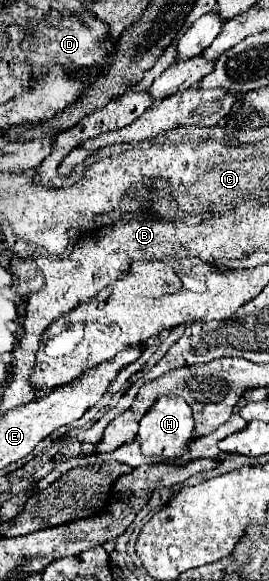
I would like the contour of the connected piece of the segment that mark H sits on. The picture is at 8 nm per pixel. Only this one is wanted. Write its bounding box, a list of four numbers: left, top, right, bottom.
[138,395,192,459]

